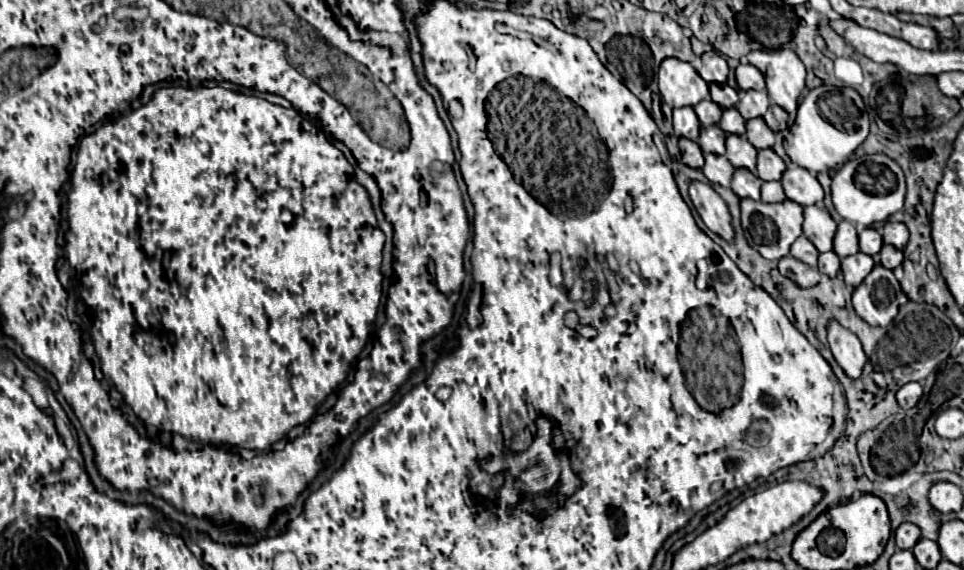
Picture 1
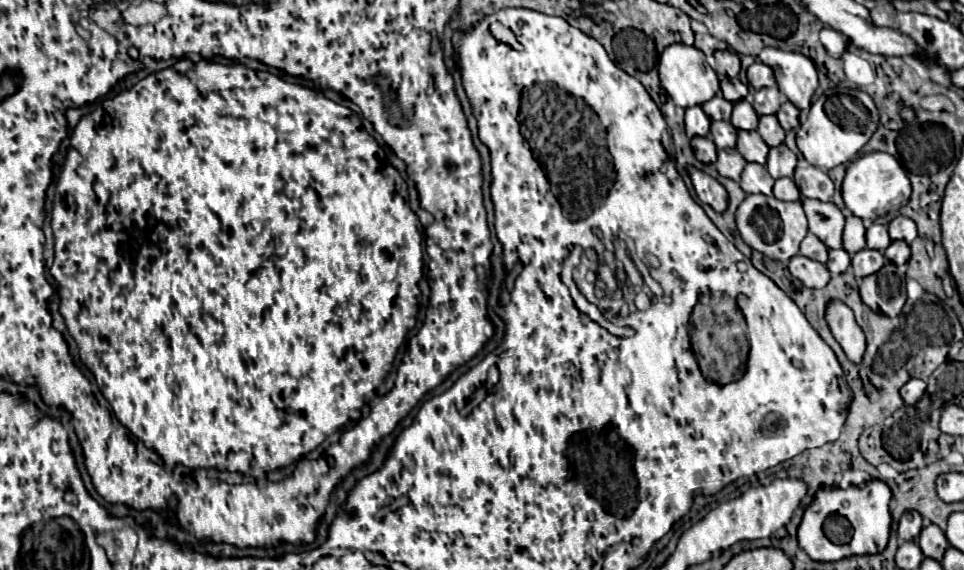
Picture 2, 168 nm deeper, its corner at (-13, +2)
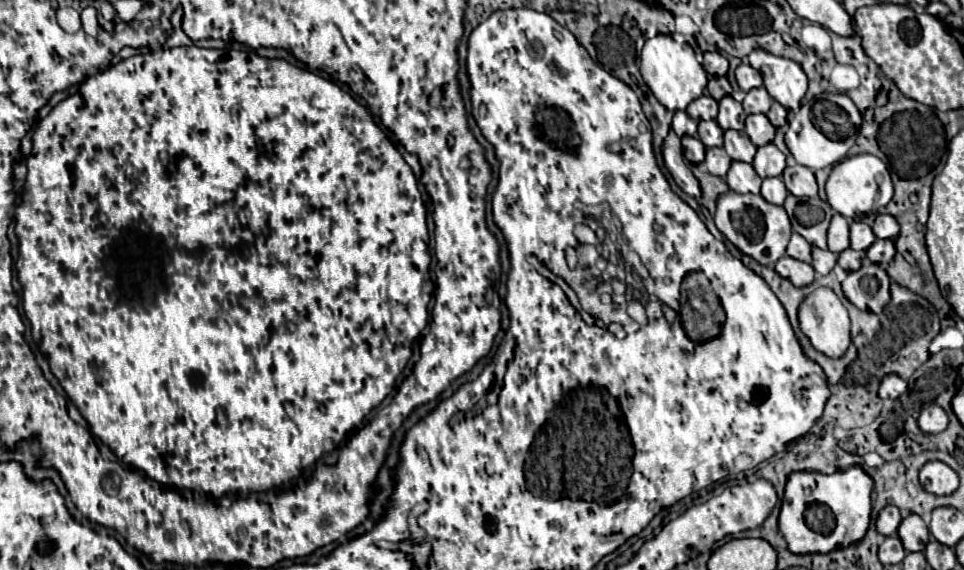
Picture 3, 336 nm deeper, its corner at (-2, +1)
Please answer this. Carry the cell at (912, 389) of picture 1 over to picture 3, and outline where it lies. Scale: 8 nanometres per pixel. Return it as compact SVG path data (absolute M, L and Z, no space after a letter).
M889 374L889 376L883 376L881 380L881 386L879 386L879 398L899 398L903 392L907 392L907 382L901 380L897 374Z

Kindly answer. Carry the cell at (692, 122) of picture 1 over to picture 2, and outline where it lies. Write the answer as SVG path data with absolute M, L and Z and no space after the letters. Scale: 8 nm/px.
M690 107L686 109L686 135L688 137L708 137L710 133L710 119L708 115L704 115L702 107Z

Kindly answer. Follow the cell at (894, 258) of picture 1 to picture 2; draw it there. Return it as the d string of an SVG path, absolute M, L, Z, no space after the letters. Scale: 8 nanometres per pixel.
M892 241L892 245L884 251L884 257L896 265L906 265L910 259L910 247L908 243L900 243L900 241Z

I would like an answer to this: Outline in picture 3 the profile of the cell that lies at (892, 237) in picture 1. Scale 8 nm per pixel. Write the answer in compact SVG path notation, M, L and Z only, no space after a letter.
M879 214L879 216L875 218L875 222L873 222L871 228L873 228L873 234L875 234L877 238L895 240L897 234L899 234L899 224L897 224L897 220L895 220L893 216L889 216L889 214Z

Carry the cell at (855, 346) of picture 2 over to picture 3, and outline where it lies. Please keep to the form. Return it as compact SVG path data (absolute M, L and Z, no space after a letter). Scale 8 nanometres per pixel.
M817 288L815 292L811 292L801 302L801 306L799 306L799 328L809 338L811 346L829 358L841 358L851 344L847 310L831 288Z

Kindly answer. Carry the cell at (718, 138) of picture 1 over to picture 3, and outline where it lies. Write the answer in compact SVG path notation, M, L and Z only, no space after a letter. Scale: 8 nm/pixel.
M701 120L698 123L697 132L699 140L707 146L707 148L713 148L713 146L723 146L723 130L721 126L717 124L716 120Z

